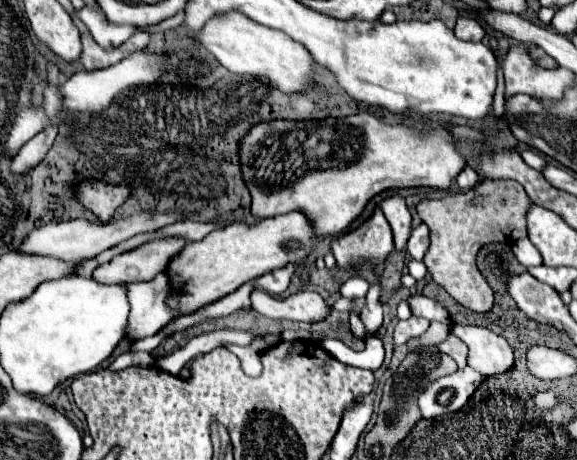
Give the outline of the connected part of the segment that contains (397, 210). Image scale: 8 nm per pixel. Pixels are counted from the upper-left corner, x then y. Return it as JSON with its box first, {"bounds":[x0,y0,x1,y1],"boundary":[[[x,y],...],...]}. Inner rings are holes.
{"bounds":[382,196,412,252],"boundary":[[[392,196],[392,198],[384,200],[382,212],[394,232],[394,252],[404,252],[406,242],[410,238],[410,220],[412,220],[404,200],[400,196]]]}

